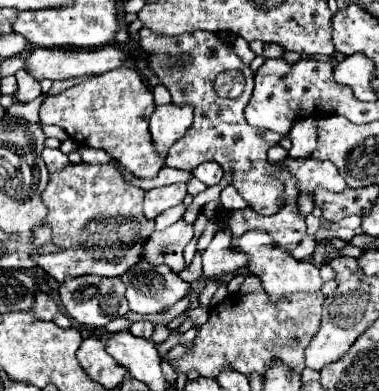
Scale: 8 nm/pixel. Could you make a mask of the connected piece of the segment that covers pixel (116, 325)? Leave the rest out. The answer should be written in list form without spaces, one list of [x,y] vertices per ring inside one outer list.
[[[124,317],[122,318],[115,318],[114,320],[111,320],[105,327],[104,331],[107,331],[109,333],[117,333],[123,329],[129,329],[134,322],[130,321],[129,319],[126,319]]]

